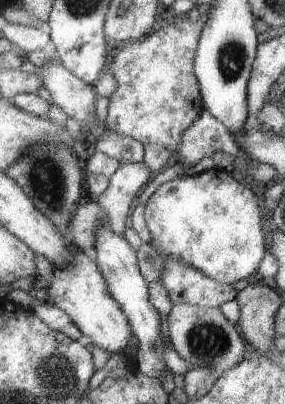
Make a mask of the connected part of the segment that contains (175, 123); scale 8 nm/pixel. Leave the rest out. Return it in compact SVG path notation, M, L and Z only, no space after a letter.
M178 19L175 24L168 24L160 29L160 31L150 33L145 39L135 40L134 42L125 45L125 47L114 57L109 68L109 72L118 83L118 88L109 97L108 115L106 118L108 130L133 137L134 139L140 140L144 145L150 143L162 144L163 146L170 148L172 153L177 153L175 149L182 143L184 132L196 121L196 119L198 119L198 116L204 112L205 109L201 85L199 84L197 73L195 72L195 57L197 56L197 49L201 43L204 27L205 23L202 23L200 20L190 21L189 19L186 19L186 21L184 21L184 19Z

